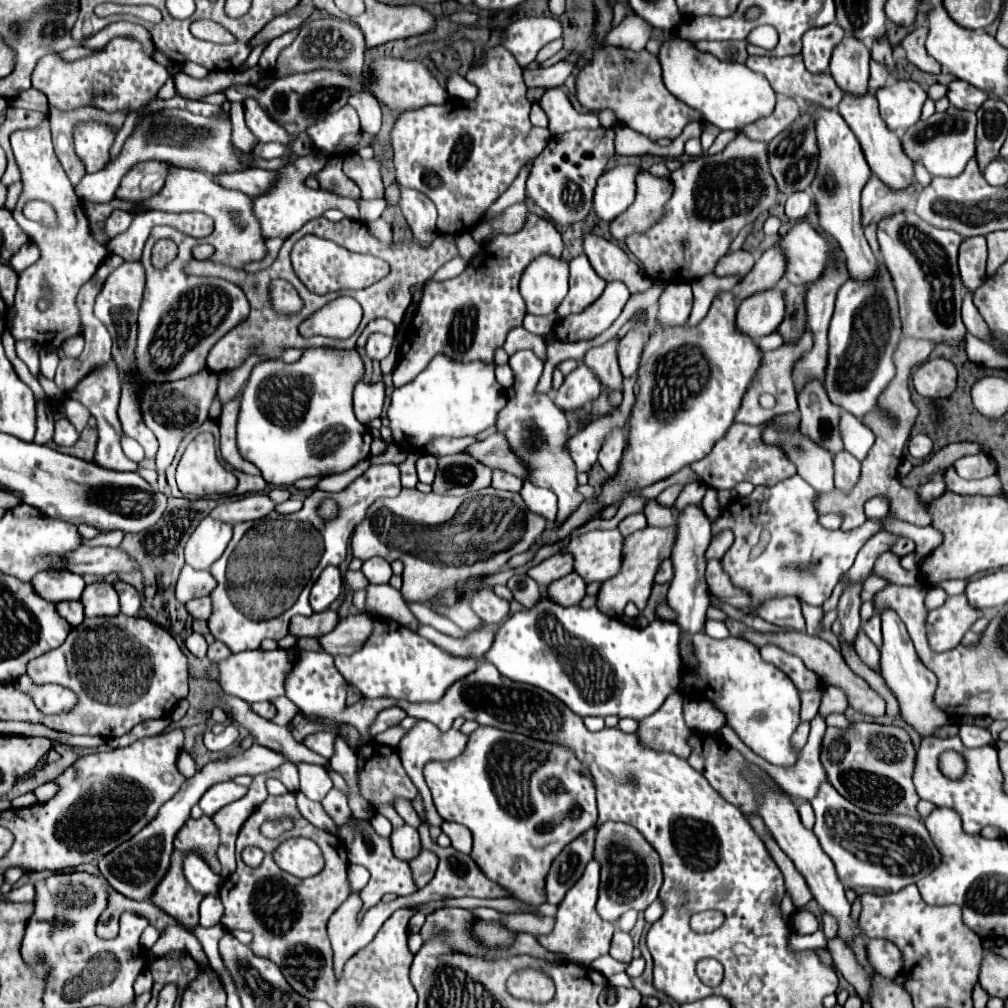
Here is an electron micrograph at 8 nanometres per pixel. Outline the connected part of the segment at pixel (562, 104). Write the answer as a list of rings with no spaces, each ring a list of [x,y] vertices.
[[[560,87],[548,89],[542,95],[540,105],[550,119],[548,129],[552,135],[560,135],[572,129],[596,129],[600,125],[598,113],[578,113]]]

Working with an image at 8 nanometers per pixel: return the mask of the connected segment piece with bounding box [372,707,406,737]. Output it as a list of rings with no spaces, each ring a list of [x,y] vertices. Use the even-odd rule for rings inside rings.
[[[392,707],[392,709],[384,709],[382,713],[378,713],[378,719],[374,721],[374,727],[372,727],[372,737],[398,725],[402,719],[406,717],[406,713],[400,709],[400,707]]]

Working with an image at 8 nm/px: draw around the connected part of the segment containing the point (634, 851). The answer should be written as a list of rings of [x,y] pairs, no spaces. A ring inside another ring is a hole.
[[[620,821],[604,823],[596,835],[594,857],[602,863],[602,883],[596,909],[604,921],[616,923],[618,917],[628,909],[644,911],[658,897],[662,887],[660,857],[632,825]]]

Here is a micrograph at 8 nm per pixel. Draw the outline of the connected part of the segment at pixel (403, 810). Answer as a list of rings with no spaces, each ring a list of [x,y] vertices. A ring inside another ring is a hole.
[[[394,799],[394,809],[398,811],[398,815],[400,815],[408,825],[412,825],[412,827],[418,827],[418,825],[420,825],[420,817],[418,817],[418,813],[414,811],[412,801],[408,801],[408,799]]]

